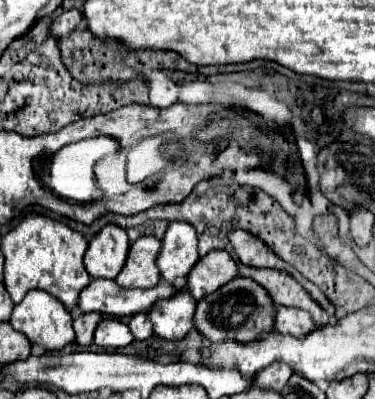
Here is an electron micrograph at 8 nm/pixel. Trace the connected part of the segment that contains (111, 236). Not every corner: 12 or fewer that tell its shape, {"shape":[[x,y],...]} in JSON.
{"shape":[[106,224],[84,254],[92,278],[116,278],[128,254],[126,230]]}

